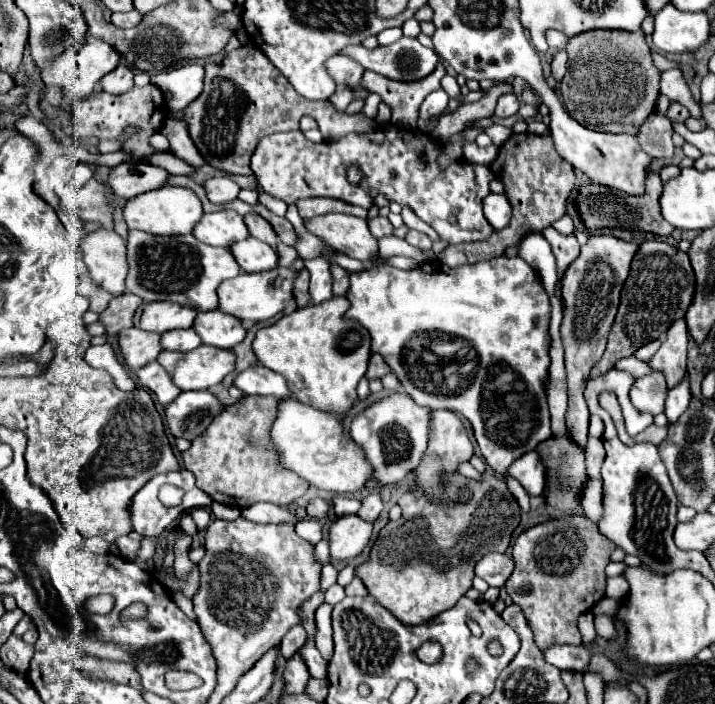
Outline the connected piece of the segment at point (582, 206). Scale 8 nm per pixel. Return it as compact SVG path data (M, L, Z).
M650 173L646 179L646 193L640 197L630 197L620 191L588 183L580 189L576 203L578 203L580 215L590 231L600 229L600 227L622 227L622 229L638 229L638 231L656 233L660 237L668 237L674 231L674 227L670 227L670 223L666 223L662 219L660 203L658 203L660 195L662 195L662 181L656 173Z

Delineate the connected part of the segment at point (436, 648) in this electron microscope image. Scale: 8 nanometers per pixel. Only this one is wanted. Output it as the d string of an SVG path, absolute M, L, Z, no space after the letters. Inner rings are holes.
M434 641L424 643L422 649L418 649L418 659L424 663L438 663L438 659L442 659L442 645Z

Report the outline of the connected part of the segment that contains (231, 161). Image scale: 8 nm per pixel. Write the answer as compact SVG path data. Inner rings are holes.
M242 45L238 49L232 49L224 55L224 59L220 63L206 63L204 69L206 69L204 91L194 103L190 103L190 107L186 107L186 111L182 111L182 119L178 119L178 121L186 123L186 127L190 131L190 139L194 139L194 145L198 147L198 151L202 151L204 161L208 165L212 165L214 169L232 171L232 175L252 175L250 155L254 153L254 147L258 145L258 141L272 133L296 131L298 123L304 115L310 115L318 121L318 127L326 141L336 141L350 131L374 131L376 129L376 123L372 119L368 119L364 113L346 115L344 111L336 111L328 101L318 103L318 101L310 101L310 99L304 99L302 95L298 95L294 91L294 87L290 87L290 83L286 83L286 77L254 45Z

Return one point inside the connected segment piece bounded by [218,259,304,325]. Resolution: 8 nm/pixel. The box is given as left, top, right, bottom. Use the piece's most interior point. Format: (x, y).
(252, 297)

